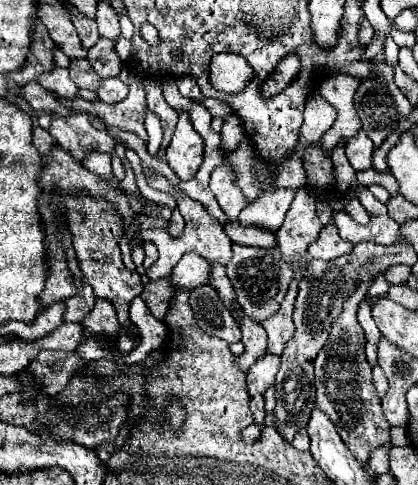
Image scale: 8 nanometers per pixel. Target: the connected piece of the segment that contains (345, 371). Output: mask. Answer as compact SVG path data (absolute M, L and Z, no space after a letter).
M368 284L356 288L356 292L344 302L342 314L334 320L332 332L326 340L326 346L318 352L316 368L316 408L322 410L336 426L338 434L358 460L368 460L376 448L382 448L390 442L390 430L382 406L374 406L374 400L380 400L372 384L372 368L364 356L364 332L356 320L358 304L366 296Z

